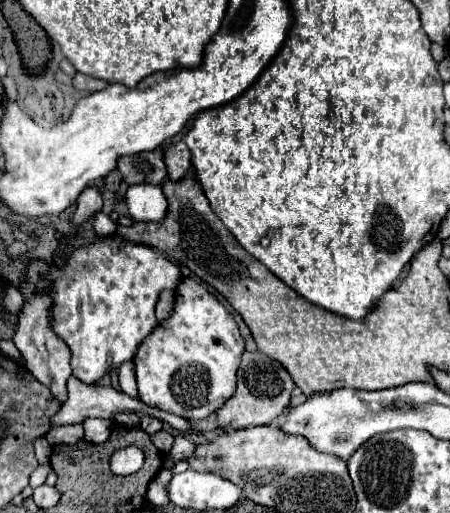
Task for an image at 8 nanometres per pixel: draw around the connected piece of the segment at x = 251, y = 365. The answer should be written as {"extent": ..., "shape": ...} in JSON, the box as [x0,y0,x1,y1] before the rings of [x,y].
{"extent":[218,351,296,431],"shape":[[[246,351],[242,355],[242,365],[238,369],[236,395],[234,399],[226,401],[222,411],[218,411],[220,427],[224,431],[228,429],[236,431],[236,429],[248,429],[248,427],[258,427],[258,425],[272,425],[288,409],[294,387],[296,385],[290,373],[282,367],[282,363],[278,363],[272,357],[266,357],[260,351],[252,351],[252,353]]]}

